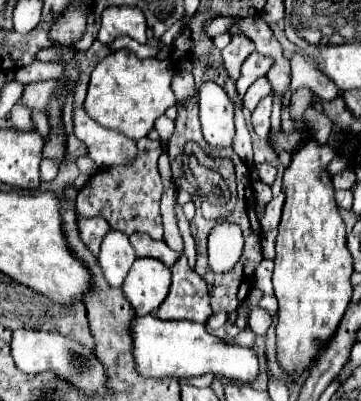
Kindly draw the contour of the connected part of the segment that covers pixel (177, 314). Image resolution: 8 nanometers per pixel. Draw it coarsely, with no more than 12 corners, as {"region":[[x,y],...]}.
{"region":[[172,267],[170,295],[156,311],[164,321],[206,323],[208,289],[188,267]]}

